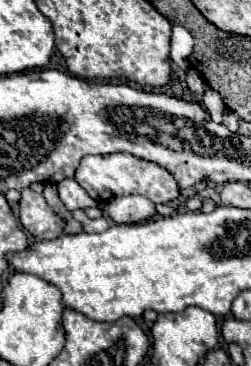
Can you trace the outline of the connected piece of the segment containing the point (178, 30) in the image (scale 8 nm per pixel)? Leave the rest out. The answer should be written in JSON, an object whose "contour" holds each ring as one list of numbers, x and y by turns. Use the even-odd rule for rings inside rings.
{"contour":[[172,23,172,39,170,39,170,57,182,69,188,71,190,55,192,55,192,35,182,25]]}

